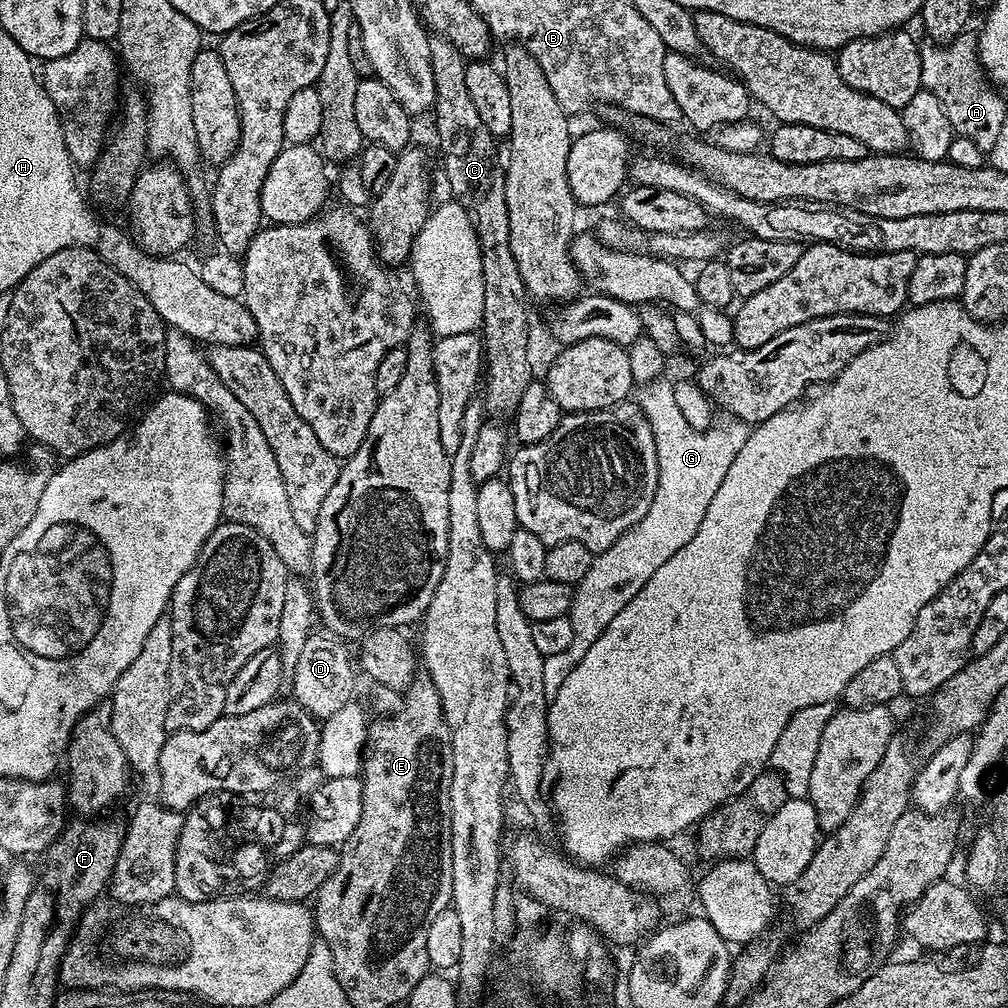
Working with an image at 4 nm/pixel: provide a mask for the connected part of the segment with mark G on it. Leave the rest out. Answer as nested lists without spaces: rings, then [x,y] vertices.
[[[668,378],[651,380],[639,389],[638,403],[650,422],[650,430],[654,434],[654,450],[658,458],[658,486],[654,490],[654,502],[650,502],[650,510],[614,546],[595,553],[590,570],[586,570],[586,578],[575,585],[572,594],[572,608],[568,612],[568,621],[574,626],[574,642],[562,650],[562,654],[550,654],[544,657],[542,666],[542,686],[546,686],[546,694],[552,697],[558,694],[558,686],[582,662],[586,650],[598,642],[598,638],[614,622],[618,610],[650,582],[654,570],[662,566],[662,562],[674,558],[694,534],[698,534],[698,526],[702,526],[702,518],[706,518],[706,510],[722,480],[726,478],[726,470],[730,470],[730,462],[738,458],[738,450],[746,446],[750,428],[743,420],[724,418],[706,430],[698,430],[682,418],[682,410],[678,410],[678,402],[674,402],[673,381]]]

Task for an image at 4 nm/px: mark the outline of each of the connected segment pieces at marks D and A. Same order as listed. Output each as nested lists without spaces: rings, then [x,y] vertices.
[[[320,630],[313,631],[312,636],[306,638],[306,646],[302,646],[298,666],[290,673],[293,692],[291,695],[296,703],[302,705],[311,716],[315,716],[317,721],[326,721],[330,714],[338,714],[342,706],[353,703],[352,691],[356,688],[358,672],[354,667],[353,657],[352,660],[348,657],[344,647],[346,644],[343,639]]]
[[[965,30],[947,44],[924,40],[919,45],[922,58],[921,87],[940,100],[955,135],[970,138],[977,143],[980,152],[988,154],[1002,134],[1006,122],[1006,104],[980,62],[979,35],[975,31]]]

